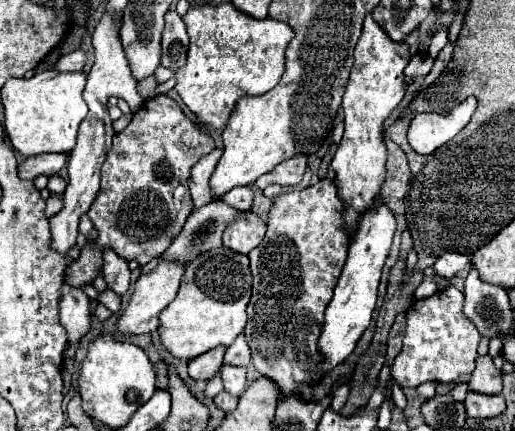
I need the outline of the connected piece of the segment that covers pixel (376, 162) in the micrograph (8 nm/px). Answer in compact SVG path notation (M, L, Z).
M366 16L364 20L364 28L362 28L362 36L356 44L356 52L354 52L354 68L350 72L350 80L346 84L346 92L342 96L342 108L346 114L344 120L344 138L338 144L338 150L332 158L332 168L336 172L336 182L338 182L338 190L340 196L346 204L344 208L344 216L346 216L346 224L350 230L356 228L358 216L362 216L362 212L370 206L370 200L374 200L380 194L380 186L384 182L384 164L386 164L386 146L384 146L384 138L382 138L382 122L390 116L390 112L400 104L400 100L406 94L406 76L404 76L404 68L410 62L410 46L406 42L396 42L392 40L378 24L372 16Z

